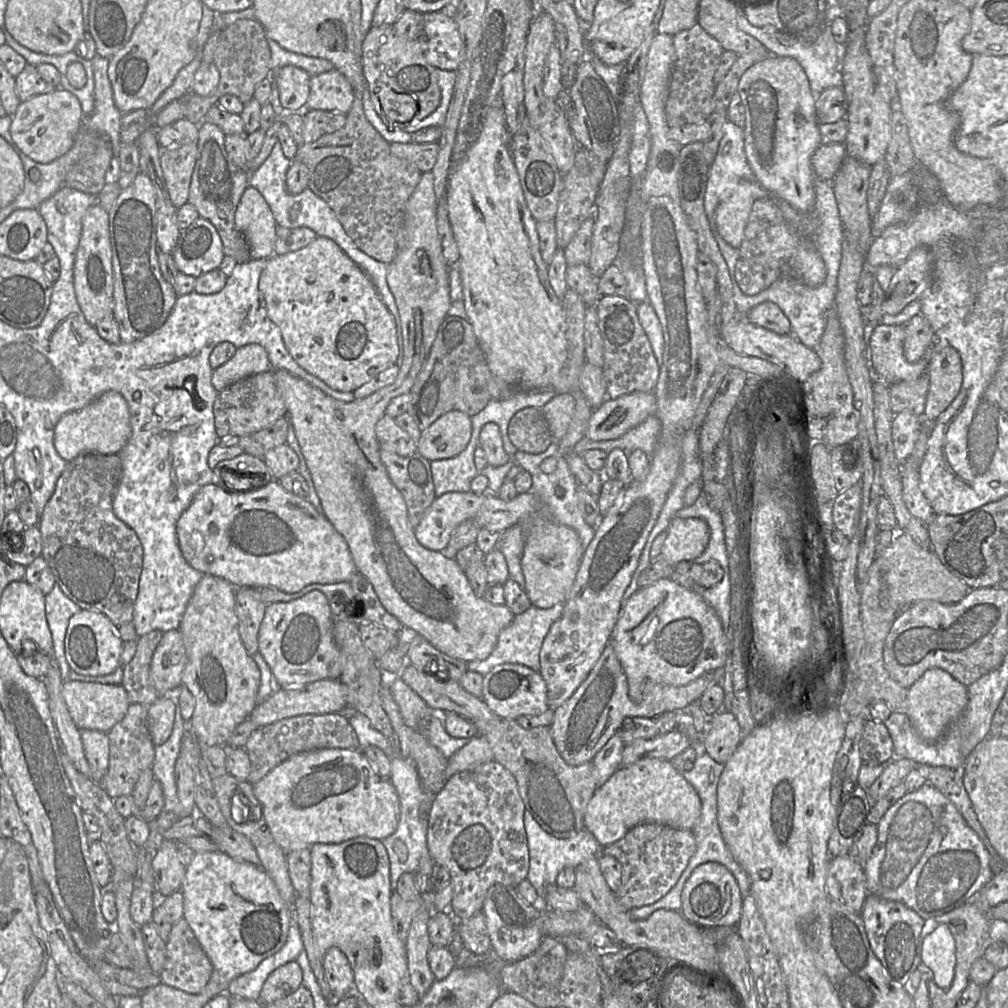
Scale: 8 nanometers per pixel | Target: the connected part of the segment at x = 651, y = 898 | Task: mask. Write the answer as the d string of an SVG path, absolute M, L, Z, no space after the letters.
M655 823L640 824L630 829L619 841L600 849L600 853L616 858L622 867L620 888L614 893L617 902L626 910L653 904L663 898L678 882L696 851L696 840L691 830L679 830Z

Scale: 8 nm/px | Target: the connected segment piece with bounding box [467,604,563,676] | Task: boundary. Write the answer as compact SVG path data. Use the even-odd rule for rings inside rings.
M557 604L548 609L541 609L531 605L524 613L515 615L512 623L499 634L497 644L490 656L483 661L467 663L468 671L478 672L484 676L496 666L502 664L520 664L539 673L539 654L542 643L552 624L561 617L562 612L563 604Z

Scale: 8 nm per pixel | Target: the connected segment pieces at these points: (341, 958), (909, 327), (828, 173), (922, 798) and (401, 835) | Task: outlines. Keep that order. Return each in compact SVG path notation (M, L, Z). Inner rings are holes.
M330 947L323 957L324 977L335 1000L354 991L354 976L349 961L338 947Z
M918 314L905 324L903 354L908 362L914 363L927 357L927 351L935 343L935 334L928 320Z
M844 143L821 144L811 157L816 178L832 181L846 157Z
M928 782L915 792L907 792L901 799L893 804L879 821L877 832L877 843L871 856L863 865L868 894L873 894L886 900L902 902L915 911L925 921L941 916L966 904L994 876L992 870L992 855L980 839L979 835L967 824L956 806L941 791Z
M396 753L391 758L390 781L394 786L400 804L400 814L396 831L389 837L380 840L384 845L390 862L390 887L392 892L396 890L397 882L404 873L423 873L429 879L432 873L433 859L427 847L427 824L428 817L423 816L423 804L431 803L432 798L422 788L414 763L409 758ZM401 841L407 848L407 859L401 862L394 852L394 844Z

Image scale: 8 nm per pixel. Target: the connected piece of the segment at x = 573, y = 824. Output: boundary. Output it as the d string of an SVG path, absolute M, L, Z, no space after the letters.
M501 719L494 729L482 736L486 738L492 749L494 761L501 764L515 778L525 810L530 812L544 831L558 839L569 839L585 829L586 808L597 789L592 761L579 766L567 764L556 749L550 727L525 730L515 720Z

